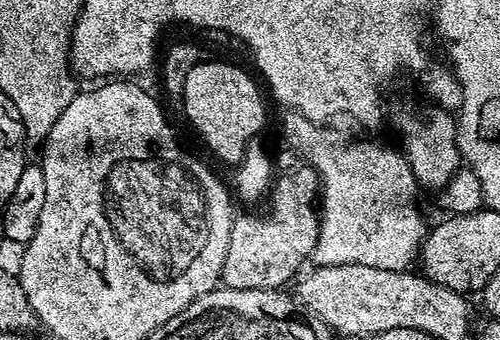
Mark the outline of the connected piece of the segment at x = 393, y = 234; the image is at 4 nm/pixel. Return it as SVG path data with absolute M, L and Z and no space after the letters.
M293 111L283 114L283 139L314 170L320 186L320 220L314 238L313 264L409 270L422 248L424 228L414 202L416 182L401 152L393 153L370 141L349 141L333 133L333 128L319 127Z

